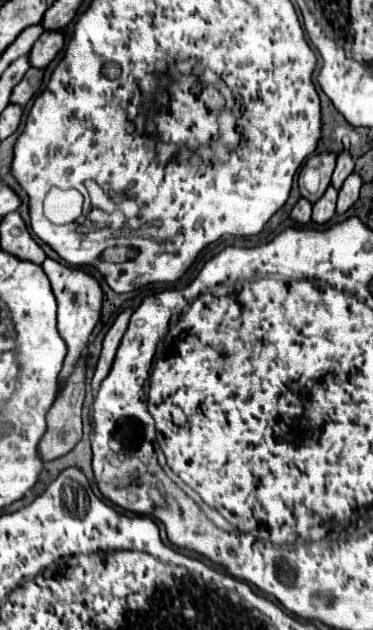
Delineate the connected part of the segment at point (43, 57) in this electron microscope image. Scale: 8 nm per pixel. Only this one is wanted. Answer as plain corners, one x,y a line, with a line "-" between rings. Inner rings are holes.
46,30
30,50
30,64
36,68
46,68
62,48
64,48
64,32

